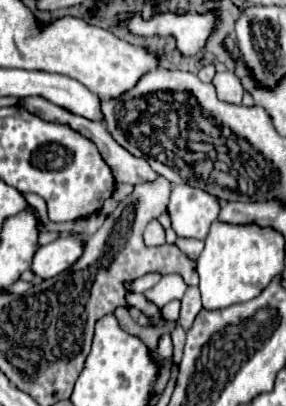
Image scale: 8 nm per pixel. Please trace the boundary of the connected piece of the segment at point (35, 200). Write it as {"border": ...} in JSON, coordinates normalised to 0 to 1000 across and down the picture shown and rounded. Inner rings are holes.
{"border":[[[91,475],[80,478],[80,483],[98,495],[98,500],[133,520],[143,542],[154,549],[154,539],[168,539],[157,495],[140,483],[112,475]]]}

